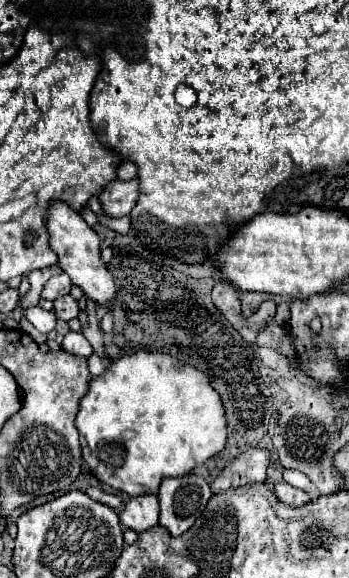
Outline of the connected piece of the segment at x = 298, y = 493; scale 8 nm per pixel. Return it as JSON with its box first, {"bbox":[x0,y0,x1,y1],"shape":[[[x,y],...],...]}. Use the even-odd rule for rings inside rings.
{"bbox":[274,481,310,507],"shape":[[[286,481],[276,483],[276,485],[274,485],[274,491],[276,491],[276,497],[278,497],[282,503],[290,505],[290,507],[306,505],[306,503],[310,501],[310,497],[308,497],[308,495],[306,495],[302,489],[292,487],[292,485],[288,485]]]}

